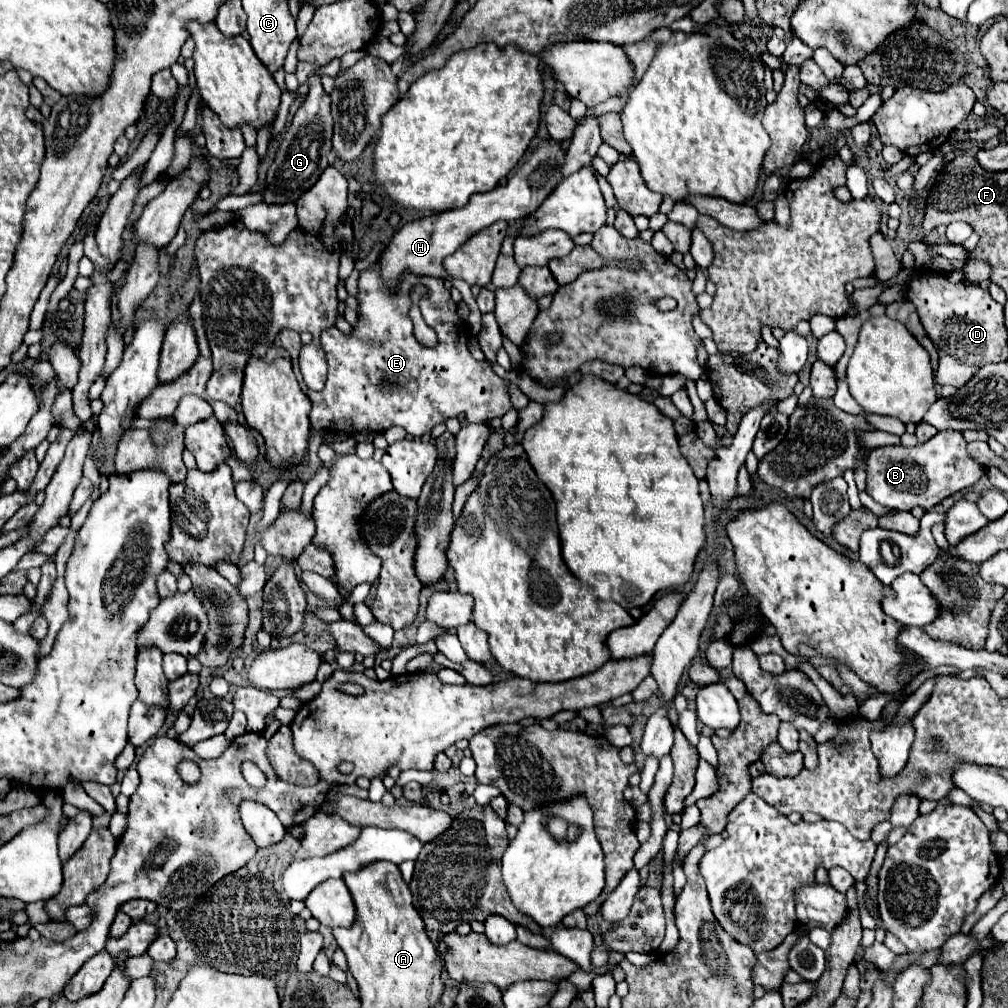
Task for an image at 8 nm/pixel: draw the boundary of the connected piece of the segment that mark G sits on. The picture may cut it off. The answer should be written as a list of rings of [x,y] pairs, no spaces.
[[[312,73],[308,77],[308,93],[300,109],[296,111],[292,125],[284,133],[284,139],[278,147],[274,163],[268,169],[266,187],[262,203],[266,205],[284,205],[296,203],[322,175],[322,171],[330,165],[328,155],[332,149],[332,115],[330,115],[330,95],[322,89],[320,77]]]

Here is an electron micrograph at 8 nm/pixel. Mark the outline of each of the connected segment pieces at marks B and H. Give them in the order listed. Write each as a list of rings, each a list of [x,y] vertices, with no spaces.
[[[940,431],[930,441],[916,447],[892,445],[872,449],[868,451],[866,463],[866,493],[884,507],[898,511],[910,511],[914,505],[928,511],[944,497],[972,487],[986,473],[986,469],[968,455],[960,431]]]
[[[542,139],[538,147],[532,151],[530,159],[522,163],[514,177],[508,179],[504,187],[496,187],[490,193],[476,193],[470,197],[468,205],[462,209],[450,209],[440,215],[430,215],[426,219],[418,219],[406,223],[388,243],[388,247],[380,255],[382,277],[390,287],[396,285],[398,277],[404,269],[410,269],[416,275],[432,275],[446,279],[446,271],[442,269],[442,259],[452,255],[464,241],[468,241],[474,233],[490,227],[498,219],[504,221],[518,221],[532,215],[542,201],[550,195],[550,191],[562,179],[562,165],[566,159],[566,143],[554,139]]]

